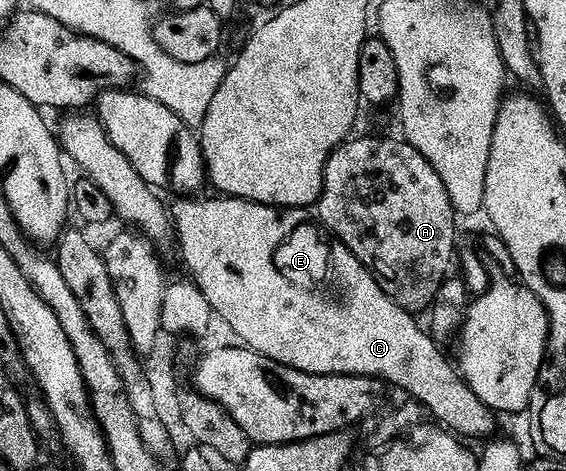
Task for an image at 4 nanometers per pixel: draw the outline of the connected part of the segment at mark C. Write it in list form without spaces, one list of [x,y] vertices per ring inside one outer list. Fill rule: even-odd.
[[[176,197],[173,203],[170,203],[170,218],[174,228],[174,239],[180,242],[180,255],[184,258],[184,263],[188,266],[190,279],[195,283],[197,289],[206,297],[212,308],[215,318],[225,323],[234,334],[237,335],[239,342],[245,347],[254,349],[265,359],[272,359],[275,363],[281,363],[284,367],[293,367],[306,373],[315,375],[371,375],[385,384],[393,383],[396,387],[401,387],[404,391],[409,391],[411,398],[421,404],[429,416],[436,421],[441,427],[447,428],[448,431],[455,433],[457,436],[465,435],[468,439],[487,440],[493,434],[492,430],[496,427],[497,416],[493,408],[487,407],[483,401],[476,396],[472,390],[469,380],[464,379],[458,372],[452,368],[452,363],[446,356],[440,352],[441,344],[432,337],[425,328],[420,328],[416,324],[417,316],[404,307],[400,307],[390,296],[383,291],[381,285],[372,276],[371,271],[344,245],[336,241],[331,244],[330,254],[332,257],[332,267],[337,273],[336,287],[344,290],[340,299],[332,299],[328,295],[305,295],[304,291],[298,291],[296,287],[288,286],[284,278],[278,277],[278,269],[274,269],[274,249],[278,242],[276,235],[276,215],[277,208],[271,207],[268,203],[255,203],[249,199],[238,199],[235,197],[216,197],[220,199],[196,199],[200,197]]]

